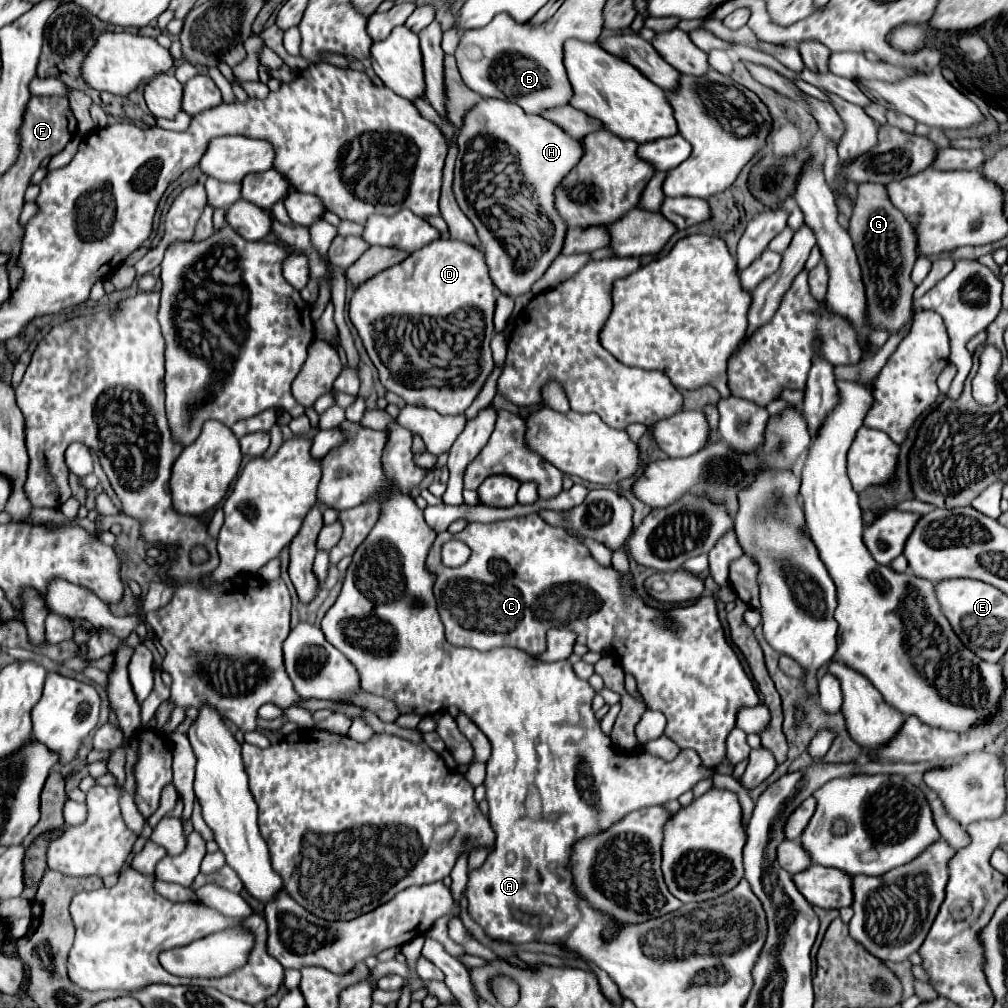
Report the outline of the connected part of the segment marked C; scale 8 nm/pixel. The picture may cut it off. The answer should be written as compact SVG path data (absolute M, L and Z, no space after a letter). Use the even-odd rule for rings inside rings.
M540 515L494 523L468 523L466 529L456 535L450 535L448 531L440 533L430 549L426 565L438 577L434 595L440 619L446 627L446 639L452 645L478 651L514 647L528 655L536 655L546 649L546 631L550 627L574 631L576 643L586 645L590 651L614 651L614 657L618 657L624 671L636 677L646 705L666 715L668 723L664 733L674 739L680 749L690 747L698 751L702 763L710 769L726 759L726 735L734 729L736 711L744 705L750 707L758 703L752 681L724 637L714 597L704 595L692 605L678 605L672 609L648 607L638 597L630 571L620 575L612 565L600 565L576 537L562 527L548 525ZM450 539L466 543L472 551L470 559L454 569L440 563L440 547Z

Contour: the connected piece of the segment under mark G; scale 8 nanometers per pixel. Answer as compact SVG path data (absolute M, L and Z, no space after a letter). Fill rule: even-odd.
M860 183L848 233L854 241L854 251L862 267L870 325L874 329L886 327L890 329L890 333L896 333L910 319L912 291L914 291L914 283L910 281L910 271L914 267L914 261L918 259L916 255L918 239L914 235L914 229L906 221L902 211L898 211L890 203L884 185Z

